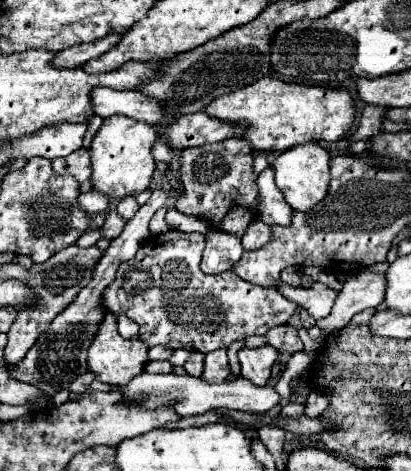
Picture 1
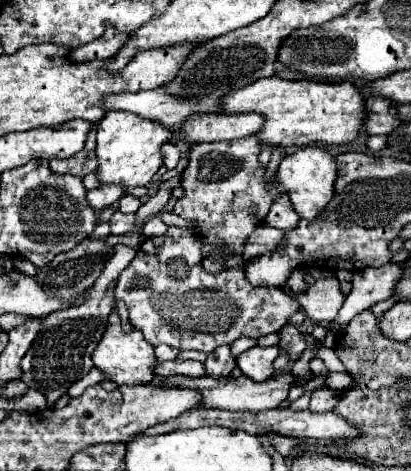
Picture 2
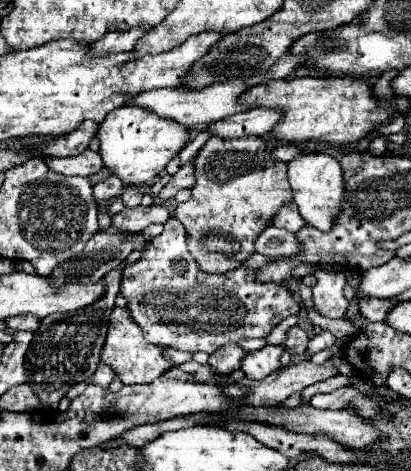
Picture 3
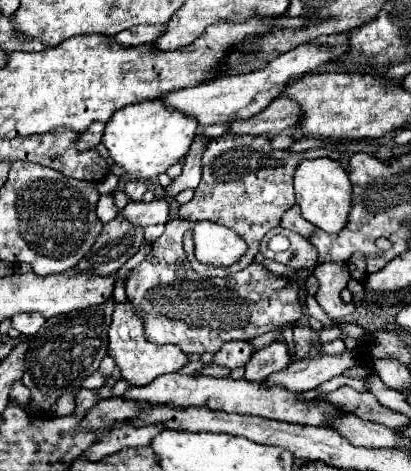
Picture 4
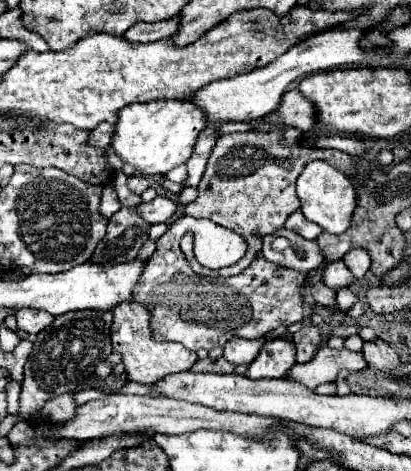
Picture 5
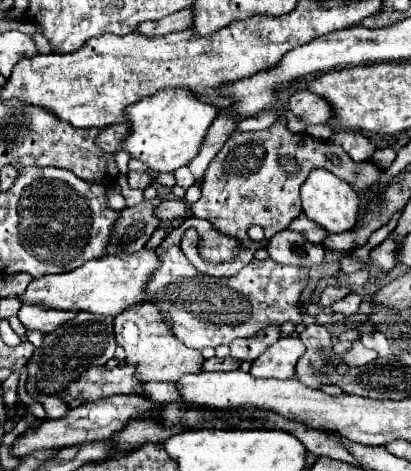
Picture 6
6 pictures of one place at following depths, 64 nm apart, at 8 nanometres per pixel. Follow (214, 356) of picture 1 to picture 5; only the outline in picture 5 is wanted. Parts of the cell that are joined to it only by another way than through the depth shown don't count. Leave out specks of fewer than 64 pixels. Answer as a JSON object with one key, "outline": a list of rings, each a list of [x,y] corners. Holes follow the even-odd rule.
{"outline":[[[230,340],[226,346],[224,346],[224,358],[234,364],[234,366],[240,366],[240,364],[250,364],[256,354],[260,352],[262,348],[262,340]]]}

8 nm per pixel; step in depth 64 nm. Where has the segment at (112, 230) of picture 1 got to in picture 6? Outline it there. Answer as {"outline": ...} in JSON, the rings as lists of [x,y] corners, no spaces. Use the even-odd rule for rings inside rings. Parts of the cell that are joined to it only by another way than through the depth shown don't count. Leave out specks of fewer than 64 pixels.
{"outline":[[[162,200],[156,208],[154,214],[158,220],[176,220],[188,216],[188,204],[184,200]]]}

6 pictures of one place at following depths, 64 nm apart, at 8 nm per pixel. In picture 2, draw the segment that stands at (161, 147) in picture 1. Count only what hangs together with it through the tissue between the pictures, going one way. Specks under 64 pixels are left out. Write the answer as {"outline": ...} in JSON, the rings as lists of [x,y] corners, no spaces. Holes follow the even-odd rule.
{"outline":[[[166,142],[166,144],[162,144],[162,148],[160,148],[160,154],[162,154],[164,166],[166,166],[168,170],[176,168],[176,164],[178,164],[178,160],[180,160],[180,150],[176,148],[176,144],[172,144],[172,142]]]}

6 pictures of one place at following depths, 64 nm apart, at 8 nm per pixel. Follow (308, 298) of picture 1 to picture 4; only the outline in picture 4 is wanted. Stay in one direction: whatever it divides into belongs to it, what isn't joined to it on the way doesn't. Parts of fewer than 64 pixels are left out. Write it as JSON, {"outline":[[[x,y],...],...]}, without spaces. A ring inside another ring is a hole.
{"outline":[[[318,264],[314,268],[314,276],[318,278],[318,292],[316,292],[316,300],[322,306],[322,310],[332,318],[332,320],[340,320],[348,314],[354,312],[356,303],[346,303],[340,298],[342,288],[348,284],[350,280],[350,272],[346,264]]]}

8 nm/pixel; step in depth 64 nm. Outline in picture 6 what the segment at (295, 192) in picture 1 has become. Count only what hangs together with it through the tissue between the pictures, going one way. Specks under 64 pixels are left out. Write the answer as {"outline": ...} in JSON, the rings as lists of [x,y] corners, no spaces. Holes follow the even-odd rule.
{"outline":[[[314,168],[300,188],[302,212],[316,224],[320,224],[328,234],[340,234],[350,230],[360,216],[360,198],[356,190],[346,182],[328,172],[326,168]]]}

